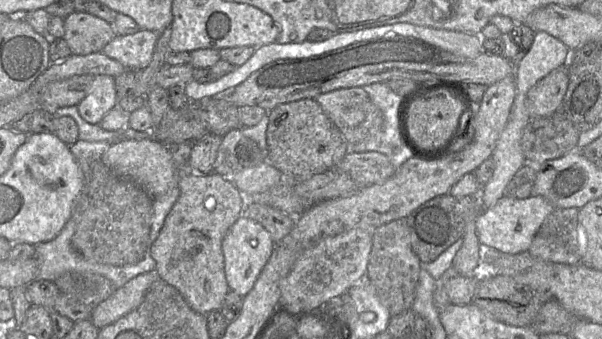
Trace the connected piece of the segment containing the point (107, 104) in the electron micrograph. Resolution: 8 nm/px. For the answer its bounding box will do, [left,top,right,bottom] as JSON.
[77,75,116,124]

